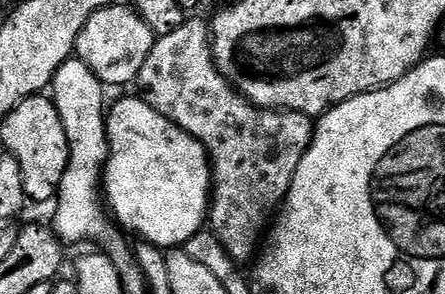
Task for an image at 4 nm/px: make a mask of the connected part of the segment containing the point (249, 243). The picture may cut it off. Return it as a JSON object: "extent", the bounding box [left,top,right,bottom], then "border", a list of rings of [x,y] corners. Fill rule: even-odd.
{"extent":[137,17,315,264],"border":[[[194,17],[187,18],[176,33],[155,38],[152,53],[138,74],[137,87],[137,94],[156,113],[204,145],[212,168],[208,227],[236,262],[249,264],[272,216],[286,201],[296,165],[314,136],[315,120],[304,113],[272,111],[249,103],[218,72],[207,20]]]}

